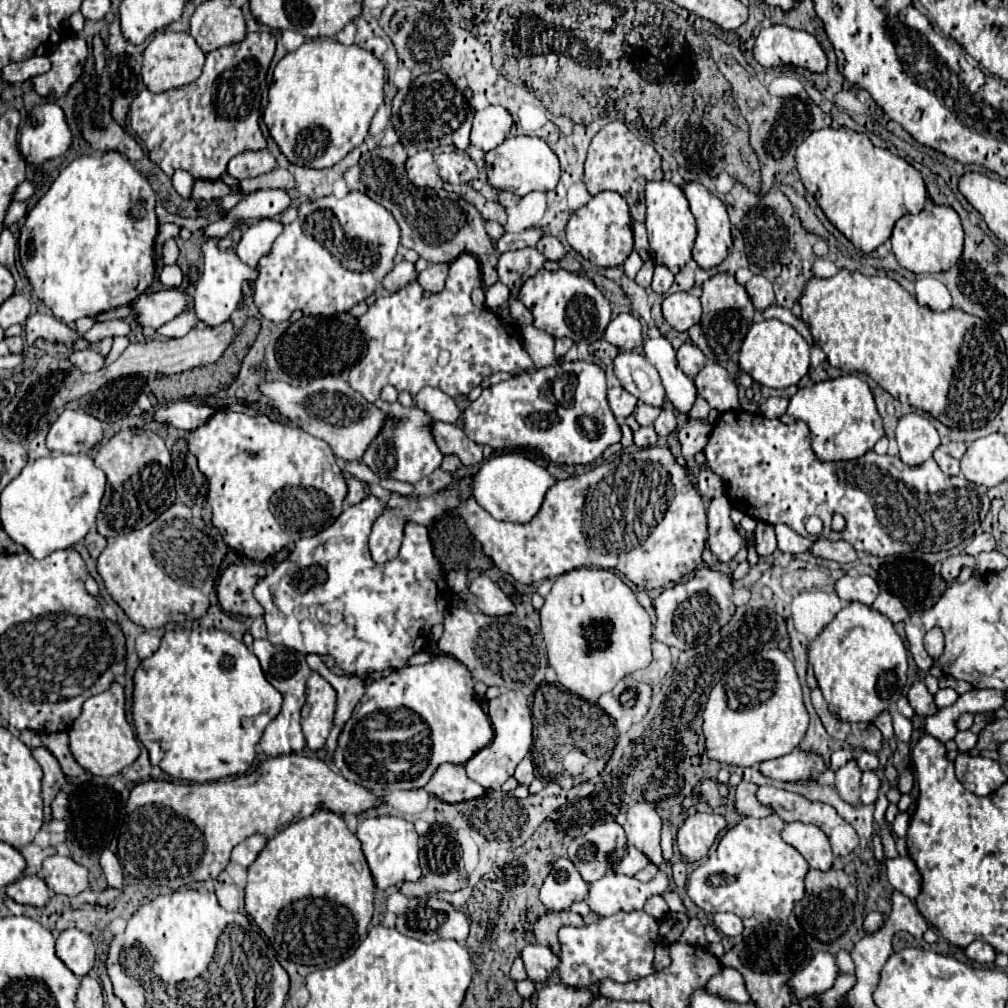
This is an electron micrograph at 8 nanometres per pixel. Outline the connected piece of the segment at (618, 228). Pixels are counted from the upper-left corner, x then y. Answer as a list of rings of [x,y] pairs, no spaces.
[[[603,191],[595,195],[585,207],[577,209],[567,223],[567,241],[569,245],[589,259],[597,267],[617,267],[633,251],[633,229],[627,201],[613,191]]]

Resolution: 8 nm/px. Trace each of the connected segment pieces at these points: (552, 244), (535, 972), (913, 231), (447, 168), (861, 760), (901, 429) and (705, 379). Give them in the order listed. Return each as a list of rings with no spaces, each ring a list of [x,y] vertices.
[[[545,233],[539,241],[537,241],[537,249],[549,259],[549,261],[559,261],[565,255],[565,247],[561,245],[561,241],[549,233]]]
[[[527,945],[521,951],[521,959],[525,963],[525,971],[527,971],[527,979],[533,983],[545,983],[551,973],[557,969],[557,955],[545,947],[545,945]]]
[[[933,205],[931,209],[921,211],[919,215],[905,215],[895,223],[893,235],[893,253],[901,267],[909,269],[915,275],[947,271],[957,263],[963,251],[963,227],[955,209],[945,205]]]
[[[445,151],[437,155],[437,167],[439,167],[439,175],[445,183],[469,183],[475,175],[477,175],[477,165],[461,153],[455,151]]]
[[[863,751],[859,757],[857,757],[857,765],[861,771],[875,771],[879,767],[879,761],[877,761],[877,755],[875,753],[867,753]]]
[[[909,413],[899,419],[895,431],[899,443],[899,457],[907,465],[921,465],[931,459],[939,447],[939,433],[931,421],[919,413]]]
[[[707,363],[699,375],[695,377],[695,385],[699,395],[717,411],[735,411],[739,409],[739,399],[737,399],[737,383],[729,375],[725,367],[719,363]]]

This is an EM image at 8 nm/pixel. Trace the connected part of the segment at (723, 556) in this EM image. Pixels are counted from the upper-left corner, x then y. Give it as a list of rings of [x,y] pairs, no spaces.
[[[727,497],[713,499],[707,509],[709,519],[709,539],[707,545],[713,551],[715,559],[719,563],[731,561],[737,551],[743,547],[743,543],[749,543],[749,539],[741,539],[731,523],[731,503]]]

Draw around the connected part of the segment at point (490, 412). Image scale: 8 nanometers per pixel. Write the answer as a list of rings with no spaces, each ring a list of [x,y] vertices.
[[[587,361],[559,363],[491,385],[469,403],[461,419],[465,435],[477,445],[533,447],[557,465],[589,465],[621,439],[607,403],[605,371]]]

